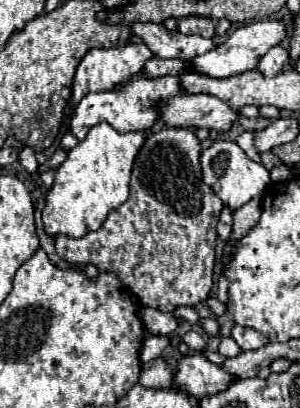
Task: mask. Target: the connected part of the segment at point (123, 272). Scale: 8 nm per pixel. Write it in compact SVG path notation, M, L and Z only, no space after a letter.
M165 127L157 133L149 133L143 147L139 149L131 173L131 193L129 199L113 209L101 229L87 233L81 239L57 237L55 247L59 257L69 263L93 263L99 271L117 273L117 277L127 285L131 293L139 297L143 307L153 307L159 311L173 311L181 305L195 307L207 301L213 287L213 267L215 267L215 243L217 243L217 221L223 209L219 197L203 183L201 177L201 157L203 145L191 129Z

